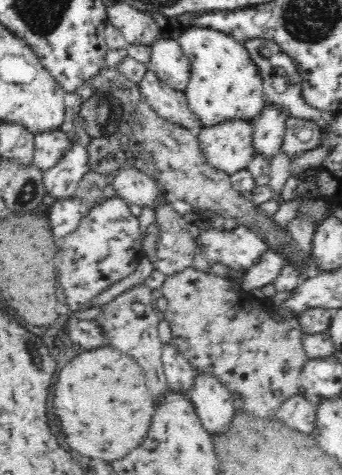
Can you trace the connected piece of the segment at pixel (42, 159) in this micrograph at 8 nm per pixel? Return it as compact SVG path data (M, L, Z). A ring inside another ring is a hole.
M61 130L36 134L33 140L35 142L33 165L43 173L56 166L72 145L67 134Z

